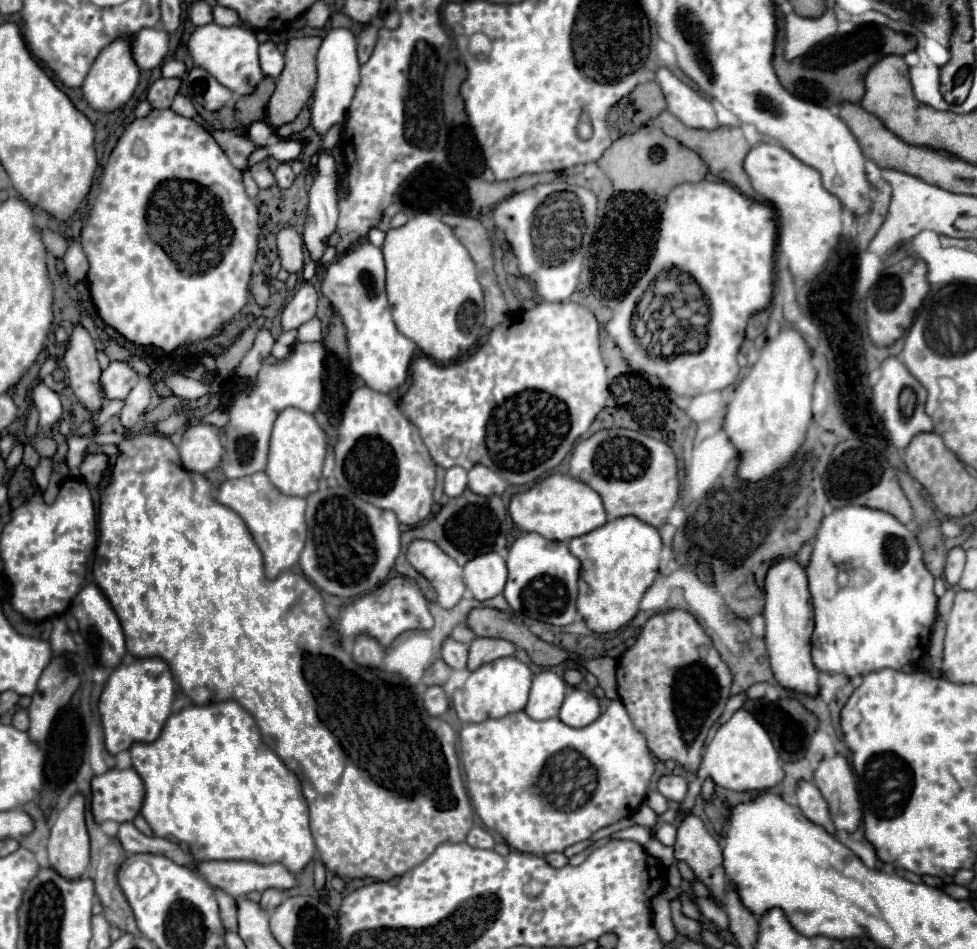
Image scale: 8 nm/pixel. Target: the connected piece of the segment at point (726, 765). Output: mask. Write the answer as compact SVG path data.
M737 710L729 722L725 722L713 740L709 742L703 762L699 768L699 776L691 784L691 792L695 794L701 788L701 782L705 778L713 778L716 786L735 790L735 792L761 792L767 788L773 788L783 780L785 772L781 766L781 758L777 756L777 750L767 734L767 730L747 712Z

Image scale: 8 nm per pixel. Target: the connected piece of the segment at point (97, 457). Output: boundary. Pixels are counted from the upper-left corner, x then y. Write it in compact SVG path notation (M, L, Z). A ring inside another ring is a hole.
M95 452L95 454L85 454L83 456L83 462L79 466L81 470L81 476L85 478L87 484L91 486L99 486L105 478L105 474L109 472L109 456L105 452Z

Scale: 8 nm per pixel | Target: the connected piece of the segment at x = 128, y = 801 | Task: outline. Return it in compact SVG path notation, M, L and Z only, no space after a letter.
M111 768L109 772L95 776L91 788L91 810L99 824L105 820L131 822L139 814L145 798L145 786L135 768Z

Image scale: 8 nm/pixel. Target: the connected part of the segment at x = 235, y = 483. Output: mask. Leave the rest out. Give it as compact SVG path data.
M255 472L251 476L243 476L237 480L225 480L219 486L217 502L231 508L241 516L247 530L251 532L255 544L259 546L263 558L265 558L265 576L269 580L275 580L281 572L293 568L299 562L299 556L305 546L305 498L297 496L285 496L281 494L267 474Z

